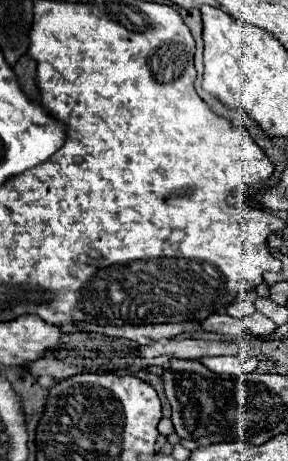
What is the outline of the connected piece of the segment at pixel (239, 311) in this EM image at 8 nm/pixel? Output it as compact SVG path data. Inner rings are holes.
M243 300L243 302L237 302L237 304L229 306L229 308L227 308L227 312L229 312L231 316L235 316L235 318L245 318L245 316L251 316L251 314L255 314L257 310L255 310L253 302L249 302L249 300Z

